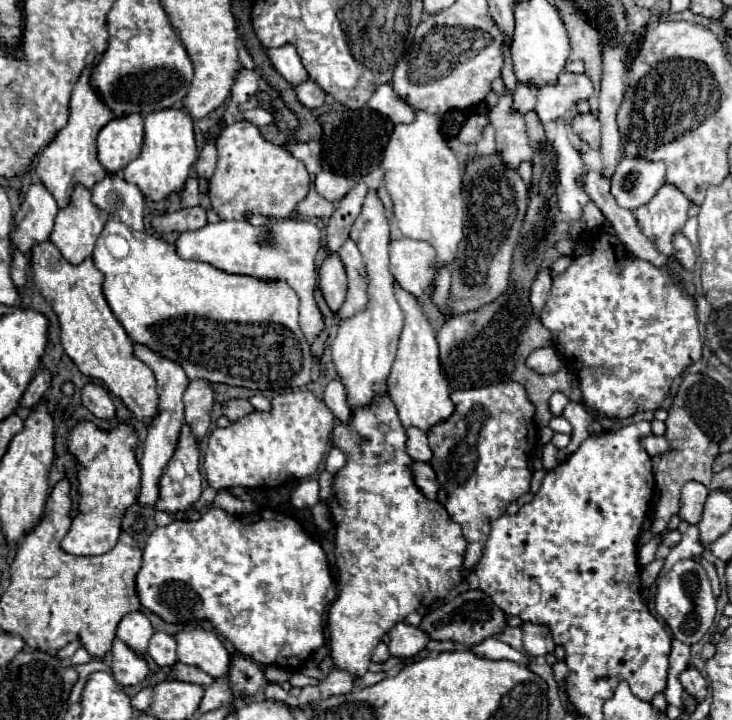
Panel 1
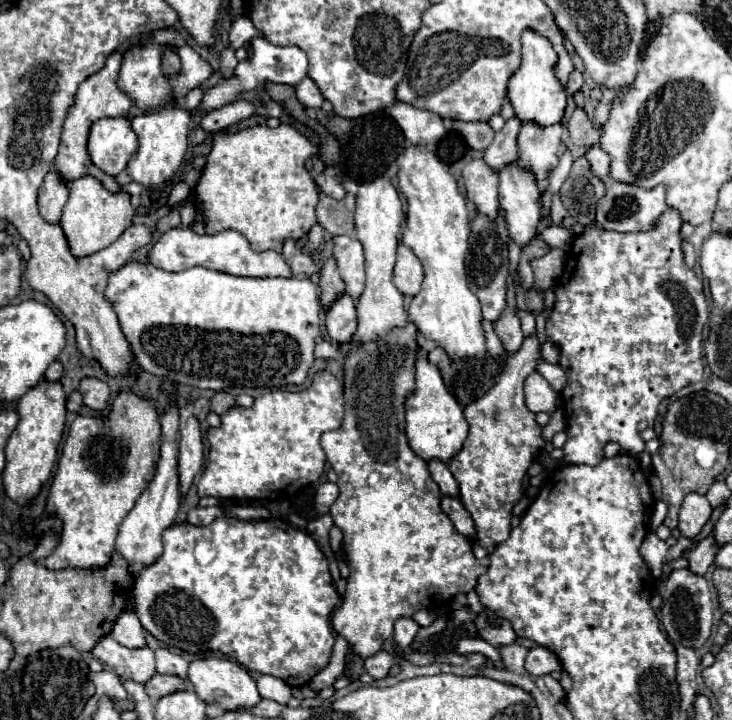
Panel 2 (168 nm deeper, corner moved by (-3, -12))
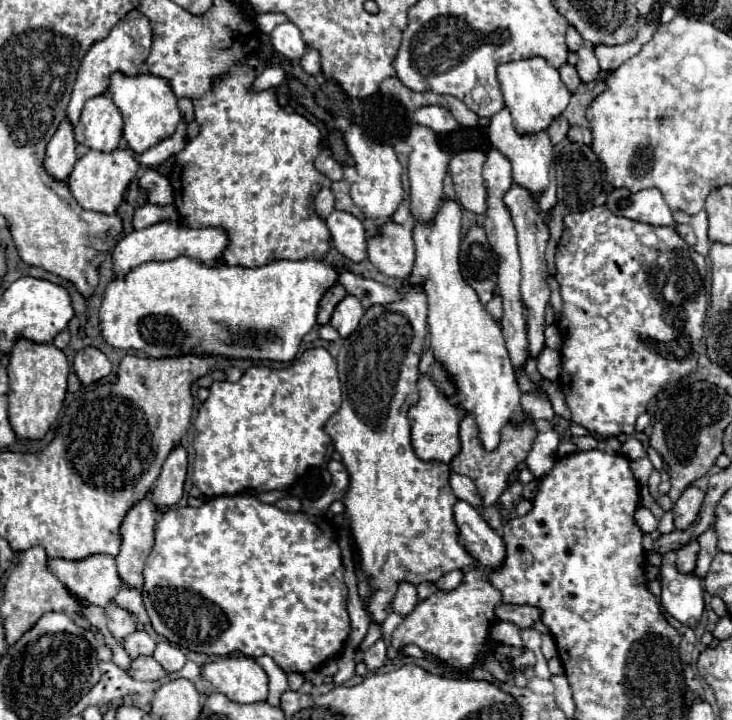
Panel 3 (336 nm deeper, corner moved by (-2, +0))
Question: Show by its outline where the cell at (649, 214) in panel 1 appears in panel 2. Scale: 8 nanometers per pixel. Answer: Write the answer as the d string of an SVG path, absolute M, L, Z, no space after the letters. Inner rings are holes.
M668 208L650 230L644 232L608 232L600 228L588 228L588 232L576 236L572 242L570 254L566 254L566 266L564 274L556 284L556 304L546 320L546 334L548 340L558 348L560 352L560 366L566 372L566 388L562 390L562 404L564 404L564 414L568 416L568 440L564 444L564 462L568 464L586 464L586 466L596 466L604 454L602 448L606 442L618 442L628 454L640 454L644 452L644 440L640 438L640 432L644 428L654 426L654 420L658 416L658 406L664 398L676 394L680 388L694 384L702 380L704 364L702 364L702 328L708 320L708 306L704 298L704 288L702 282L696 278L694 270L690 270L684 264L682 256L682 228L684 220L676 208Z

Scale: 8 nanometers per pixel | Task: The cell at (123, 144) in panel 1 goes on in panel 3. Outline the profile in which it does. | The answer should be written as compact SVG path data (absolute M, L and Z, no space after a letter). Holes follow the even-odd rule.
M107 94L101 96L93 96L85 102L83 110L81 110L81 118L79 124L75 126L75 140L87 148L93 150L101 150L101 152L111 152L119 146L123 134L123 120L121 120L121 112L119 108L113 104L113 100Z

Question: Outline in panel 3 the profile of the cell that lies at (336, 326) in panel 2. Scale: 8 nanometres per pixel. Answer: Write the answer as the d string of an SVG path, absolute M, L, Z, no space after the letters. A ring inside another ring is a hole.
M347 294L337 304L337 308L333 312L333 318L331 318L331 326L339 332L341 338L347 338L359 326L359 320L361 320L363 314L365 314L365 310L363 310L361 302L355 296Z

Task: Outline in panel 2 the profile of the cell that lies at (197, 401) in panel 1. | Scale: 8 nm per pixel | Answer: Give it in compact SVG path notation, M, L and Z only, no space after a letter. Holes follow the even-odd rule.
M190 416L186 428L180 430L180 456L178 456L178 474L180 474L180 490L186 496L194 476L202 468L204 460L204 436L200 430L200 420Z

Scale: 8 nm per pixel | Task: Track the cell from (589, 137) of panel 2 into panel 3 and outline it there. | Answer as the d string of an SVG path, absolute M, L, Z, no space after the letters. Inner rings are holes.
M571 64L559 66L559 74L561 74L561 80L565 82L565 86L567 86L571 92L575 92L575 88L581 84L581 78L579 78L575 66L571 66Z

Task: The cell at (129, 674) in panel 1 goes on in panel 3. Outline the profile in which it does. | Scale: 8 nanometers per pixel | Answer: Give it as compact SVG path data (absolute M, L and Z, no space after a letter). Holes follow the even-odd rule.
M137 630L125 638L125 650L131 658L135 656L151 656L155 650L155 638L149 636L145 630Z

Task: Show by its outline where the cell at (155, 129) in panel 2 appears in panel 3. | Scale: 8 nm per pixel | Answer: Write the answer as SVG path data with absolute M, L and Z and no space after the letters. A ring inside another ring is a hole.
M113 72L109 82L109 94L115 106L123 114L123 136L135 154L143 154L147 148L151 148L159 140L169 138L175 132L177 124L181 122L177 98L167 78L159 78L155 74L127 76L123 72Z

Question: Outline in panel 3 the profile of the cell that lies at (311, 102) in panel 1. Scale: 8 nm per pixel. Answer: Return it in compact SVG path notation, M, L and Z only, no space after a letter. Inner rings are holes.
M309 48L309 50L303 54L303 58L301 58L301 66L303 66L303 70L305 70L307 74L311 74L311 76L319 74L319 72L321 72L321 56L319 56L319 52L317 52L315 48Z

